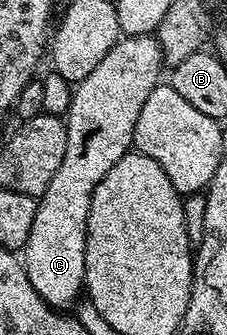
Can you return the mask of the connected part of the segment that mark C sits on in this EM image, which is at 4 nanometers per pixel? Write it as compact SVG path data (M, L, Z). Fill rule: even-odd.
M148 34L131 38L122 36L112 48L112 52L108 52L108 56L100 60L97 68L73 87L74 95L64 115L64 160L60 160L60 168L56 168L48 188L44 188L42 197L38 199L36 220L32 220L32 232L28 232L28 240L24 247L24 265L32 288L36 288L42 299L56 310L65 311L70 308L66 306L73 307L79 301L78 293L83 293L86 280L86 229L92 192L96 192L96 184L100 184L100 180L108 176L116 160L131 153L140 108L144 108L144 100L148 100L150 93L160 85L161 78L158 77L161 76L162 70L164 74L162 49L157 37Z

